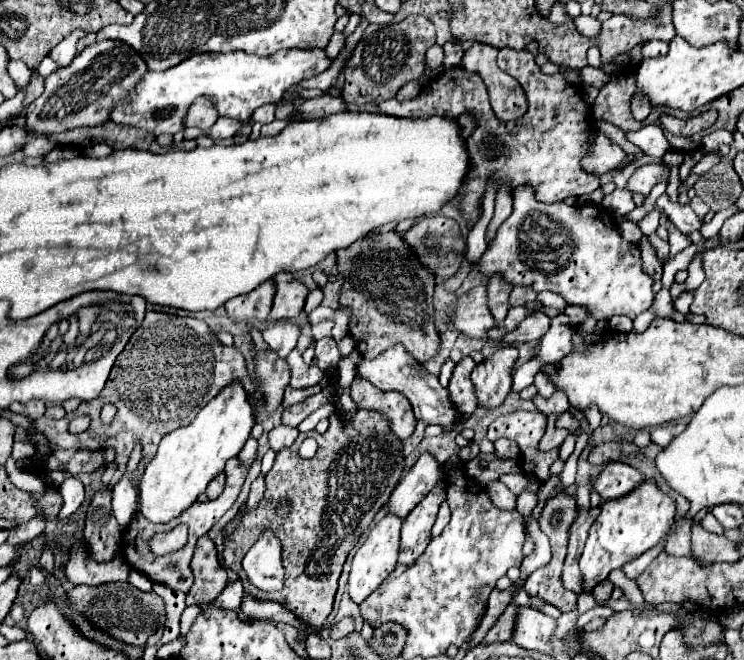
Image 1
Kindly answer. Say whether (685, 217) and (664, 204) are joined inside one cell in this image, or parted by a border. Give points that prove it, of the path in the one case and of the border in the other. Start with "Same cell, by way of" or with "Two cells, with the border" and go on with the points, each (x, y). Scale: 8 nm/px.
Same cell, by way of (675, 211)

